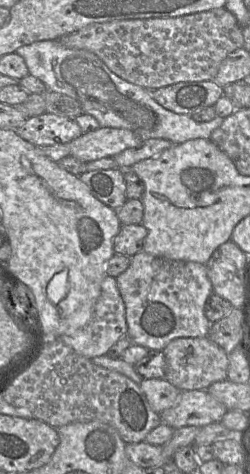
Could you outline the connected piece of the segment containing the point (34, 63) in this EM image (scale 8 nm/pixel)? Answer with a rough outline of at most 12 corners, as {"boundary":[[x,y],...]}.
{"boundary":[[59,40],[16,50],[48,91],[142,140],[210,139],[93,52]]}

